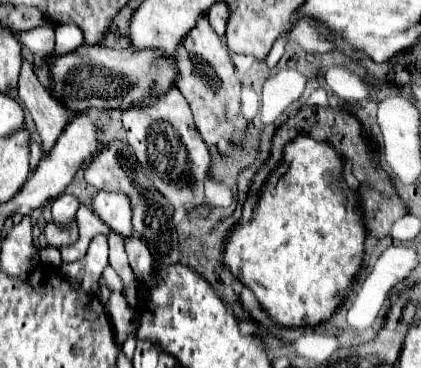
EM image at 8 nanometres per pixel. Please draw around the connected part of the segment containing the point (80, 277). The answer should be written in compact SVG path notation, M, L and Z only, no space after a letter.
M97 235L91 239L87 255L83 259L79 259L77 263L63 263L59 269L73 287L95 293L99 289L99 279L107 265L109 265L107 237Z

